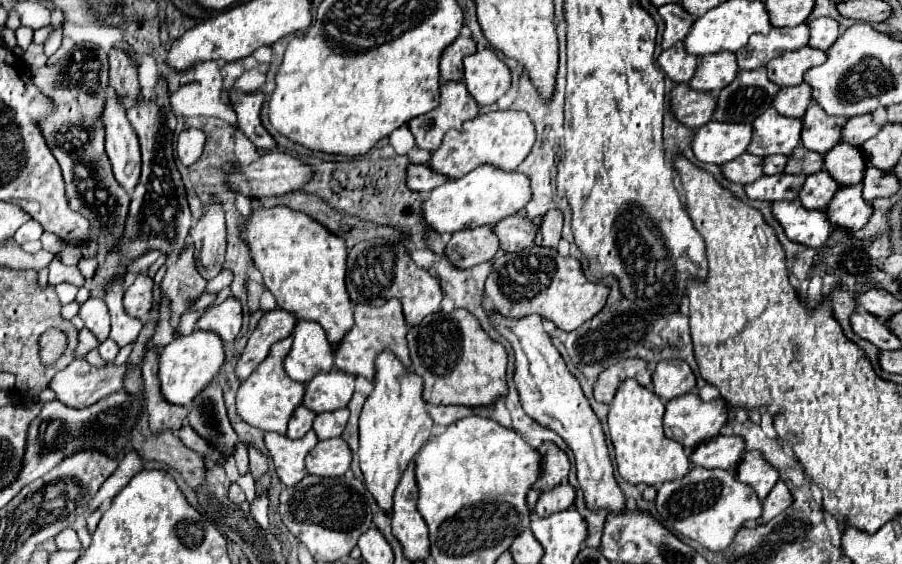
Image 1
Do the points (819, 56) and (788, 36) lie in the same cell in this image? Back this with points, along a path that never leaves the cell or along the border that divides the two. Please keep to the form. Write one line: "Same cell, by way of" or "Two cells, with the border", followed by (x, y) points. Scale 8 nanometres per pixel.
Two cells, with the border (766, 66), (776, 56), (786, 52), (798, 51), (808, 44)

